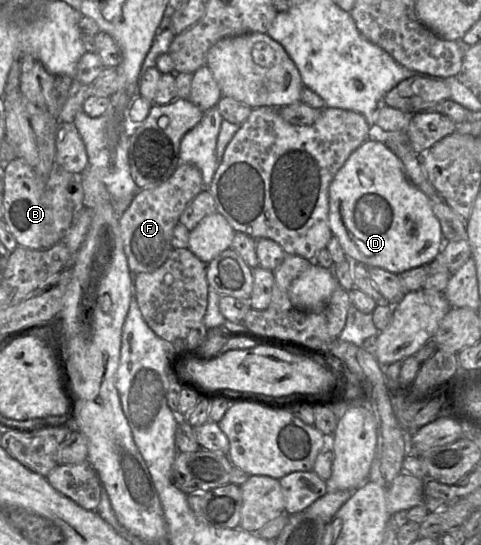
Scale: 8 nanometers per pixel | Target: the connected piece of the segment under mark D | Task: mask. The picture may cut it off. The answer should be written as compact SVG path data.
M379 136L364 141L334 176L329 186L329 227L347 257L397 275L429 265L440 252L442 230L428 197L408 179L400 159Z

